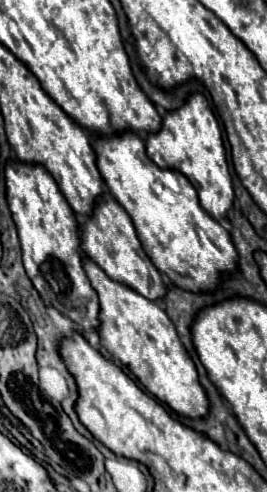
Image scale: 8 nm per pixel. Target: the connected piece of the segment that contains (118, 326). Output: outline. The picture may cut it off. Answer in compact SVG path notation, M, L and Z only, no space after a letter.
M88 256L82 258L82 264L100 300L98 334L102 348L106 348L114 360L122 362L122 366L126 366L148 392L168 404L174 412L188 418L204 416L208 412L208 396L198 382L196 366L184 350L166 312L152 300L140 296L136 290L114 282Z

